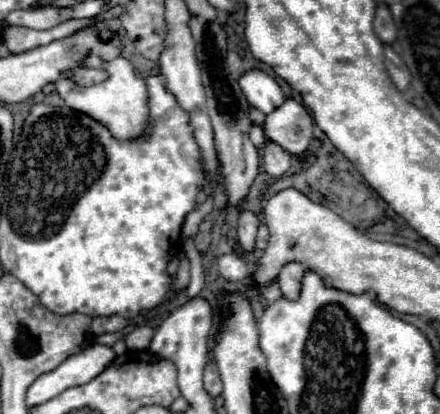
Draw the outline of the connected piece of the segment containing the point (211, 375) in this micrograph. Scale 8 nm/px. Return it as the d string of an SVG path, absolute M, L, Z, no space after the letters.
M207 363L205 373L203 373L203 385L205 385L205 391L211 397L219 397L221 395L221 379L219 379L215 363Z

